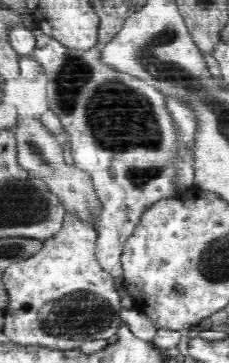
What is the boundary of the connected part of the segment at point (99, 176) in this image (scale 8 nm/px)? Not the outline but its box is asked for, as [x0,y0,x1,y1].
[31,24,178,277]

